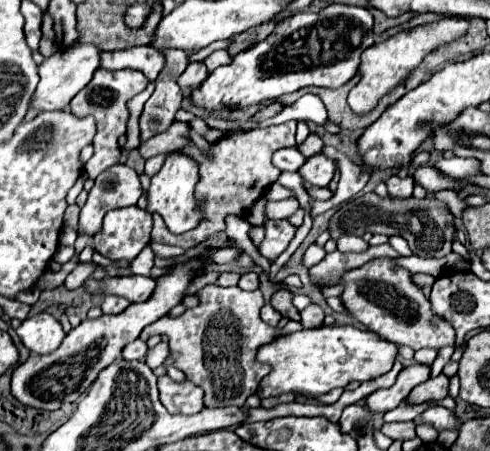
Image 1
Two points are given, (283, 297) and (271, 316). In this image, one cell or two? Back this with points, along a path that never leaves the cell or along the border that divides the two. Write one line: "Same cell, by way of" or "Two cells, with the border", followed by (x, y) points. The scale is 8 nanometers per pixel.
Two cells, with the border (270, 303), (274, 308), (277, 308), (277, 311), (281, 312), (282, 317)

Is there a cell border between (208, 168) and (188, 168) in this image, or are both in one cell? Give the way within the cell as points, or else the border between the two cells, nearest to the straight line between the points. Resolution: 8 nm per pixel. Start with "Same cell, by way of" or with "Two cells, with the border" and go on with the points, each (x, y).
Two cells, with the border (199, 223), (202, 219), (202, 213), (200, 212), (199, 202), (194, 194), (196, 186), (200, 181), (199, 162), (193, 156), (180, 152), (180, 150)

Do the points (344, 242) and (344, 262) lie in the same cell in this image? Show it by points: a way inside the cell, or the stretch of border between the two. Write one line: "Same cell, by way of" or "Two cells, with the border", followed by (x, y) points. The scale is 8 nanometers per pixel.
Two cells, with the border (337, 250), (345, 253), (362, 253), (363, 251), (367, 251), (367, 249), (370, 249), (370, 246)

